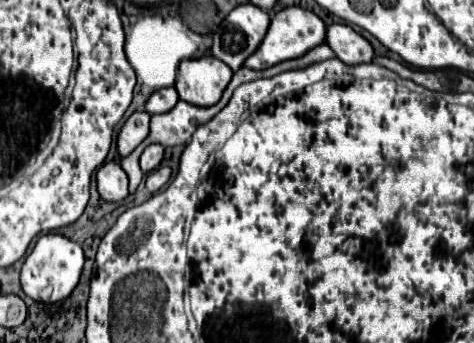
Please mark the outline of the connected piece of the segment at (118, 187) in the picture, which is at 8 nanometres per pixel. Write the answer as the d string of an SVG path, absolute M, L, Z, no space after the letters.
M106 162L96 172L98 192L108 202L120 202L128 196L128 176L118 162Z

